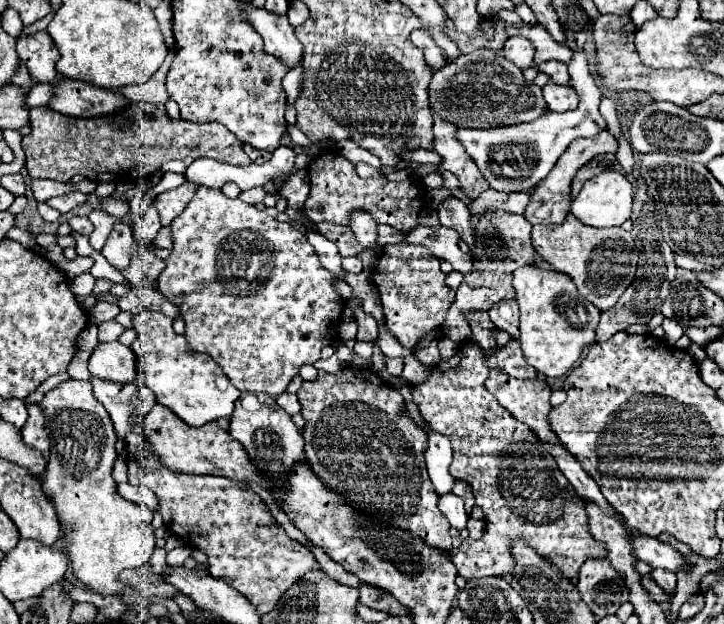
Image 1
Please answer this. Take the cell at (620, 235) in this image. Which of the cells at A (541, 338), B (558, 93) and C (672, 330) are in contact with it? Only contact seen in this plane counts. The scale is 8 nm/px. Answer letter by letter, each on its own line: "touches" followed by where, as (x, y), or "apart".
A: touches (577, 289)
B: apart
C: apart

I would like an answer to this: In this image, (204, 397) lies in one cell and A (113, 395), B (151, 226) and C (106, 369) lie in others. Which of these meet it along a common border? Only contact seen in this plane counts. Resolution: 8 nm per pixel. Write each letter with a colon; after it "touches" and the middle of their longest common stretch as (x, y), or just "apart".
A: touches (148, 389)
B: apart
C: touches (135, 359)

